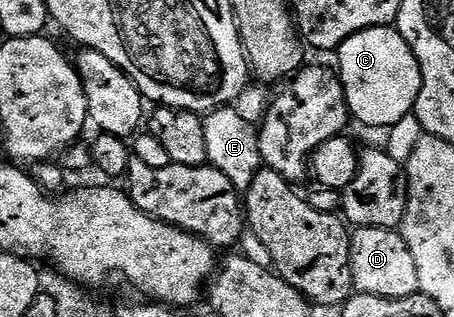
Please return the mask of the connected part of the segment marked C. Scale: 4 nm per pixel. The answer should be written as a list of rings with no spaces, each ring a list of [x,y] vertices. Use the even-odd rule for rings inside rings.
[[[394,26],[371,27],[368,31],[349,37],[337,49],[338,55],[337,74],[339,80],[343,82],[343,88],[347,94],[347,109],[353,116],[354,122],[356,119],[357,122],[364,123],[367,127],[390,129],[393,125],[397,125],[397,121],[401,121],[401,117],[414,112],[415,102],[421,93],[423,84],[421,69],[413,49],[409,49],[405,37],[401,37],[401,33]]]

